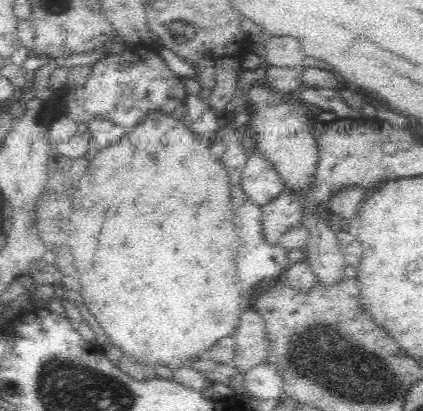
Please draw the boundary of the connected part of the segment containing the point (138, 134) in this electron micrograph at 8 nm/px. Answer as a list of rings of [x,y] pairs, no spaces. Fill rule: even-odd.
[[[160,112],[148,114],[138,126],[114,146],[98,152],[86,174],[77,184],[72,197],[69,220],[70,226],[65,233],[76,276],[80,283],[79,294],[86,310],[94,316],[112,348],[124,353],[136,362],[156,368],[167,366],[174,372],[180,367],[189,367],[196,359],[204,358],[219,340],[233,336],[242,314],[242,284],[236,276],[236,258],[240,241],[232,224],[231,186],[224,166],[219,162],[216,147],[198,139],[190,128],[185,126],[177,113],[166,115]]]

